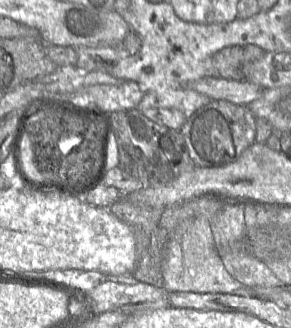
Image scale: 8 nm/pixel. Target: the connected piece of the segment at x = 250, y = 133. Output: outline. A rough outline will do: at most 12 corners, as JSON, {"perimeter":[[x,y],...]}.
{"perimeter":[[212,100],[180,131],[195,165],[219,167],[256,141],[247,105]]}

